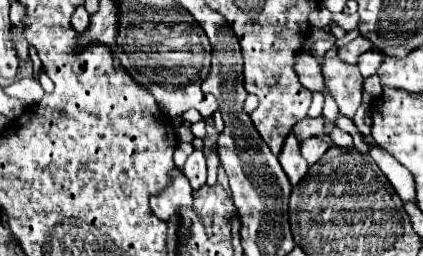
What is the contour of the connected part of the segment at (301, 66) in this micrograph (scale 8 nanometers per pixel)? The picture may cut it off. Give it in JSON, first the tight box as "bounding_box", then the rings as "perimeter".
{"bounding_box":[296,51,324,91],"perimeter":[[[308,51],[298,53],[298,57],[296,57],[296,73],[300,77],[300,83],[304,83],[304,87],[308,87],[310,91],[324,89],[320,63],[316,61],[316,57],[312,53],[308,53]]]}

